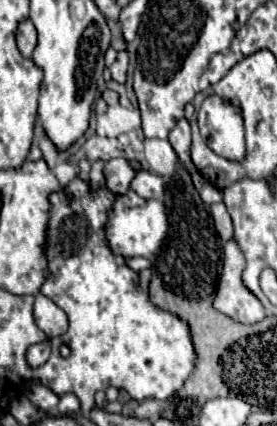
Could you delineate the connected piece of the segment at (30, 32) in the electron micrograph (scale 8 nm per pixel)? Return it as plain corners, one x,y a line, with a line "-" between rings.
25,20
25,22
19,24
19,30
17,30
17,46
19,46
19,52
25,58
31,58
33,56
33,50
37,46
37,30
31,24
31,20

